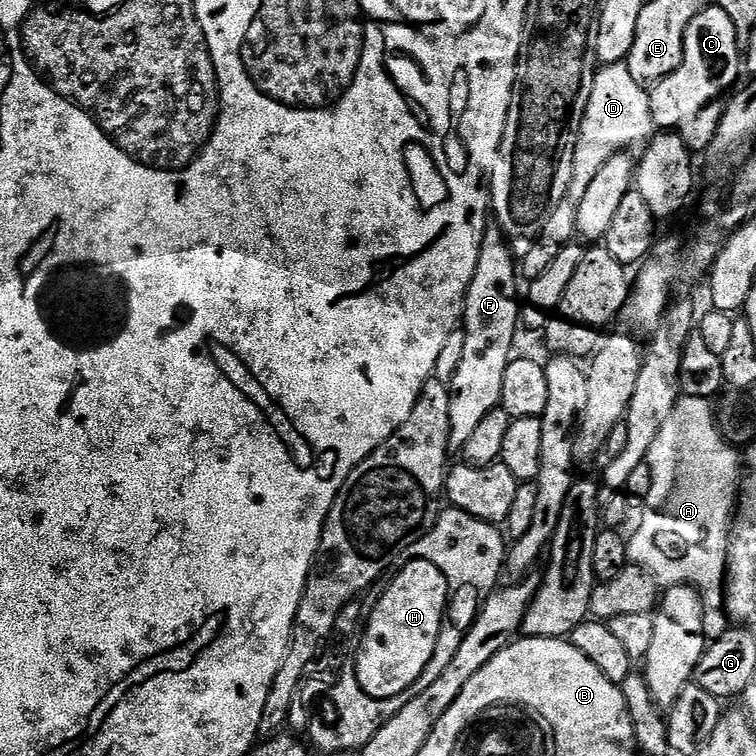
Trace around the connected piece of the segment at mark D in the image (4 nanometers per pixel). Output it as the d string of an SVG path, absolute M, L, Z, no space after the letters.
M627 63L601 67L594 78L594 90L590 94L590 102L582 118L567 199L578 202L582 194L590 190L590 182L594 182L594 174L598 174L598 170L602 170L606 162L632 150L628 148L634 147L635 144L647 145L653 135L654 125L650 114L648 92L641 84L634 82L634 78L630 78Z

